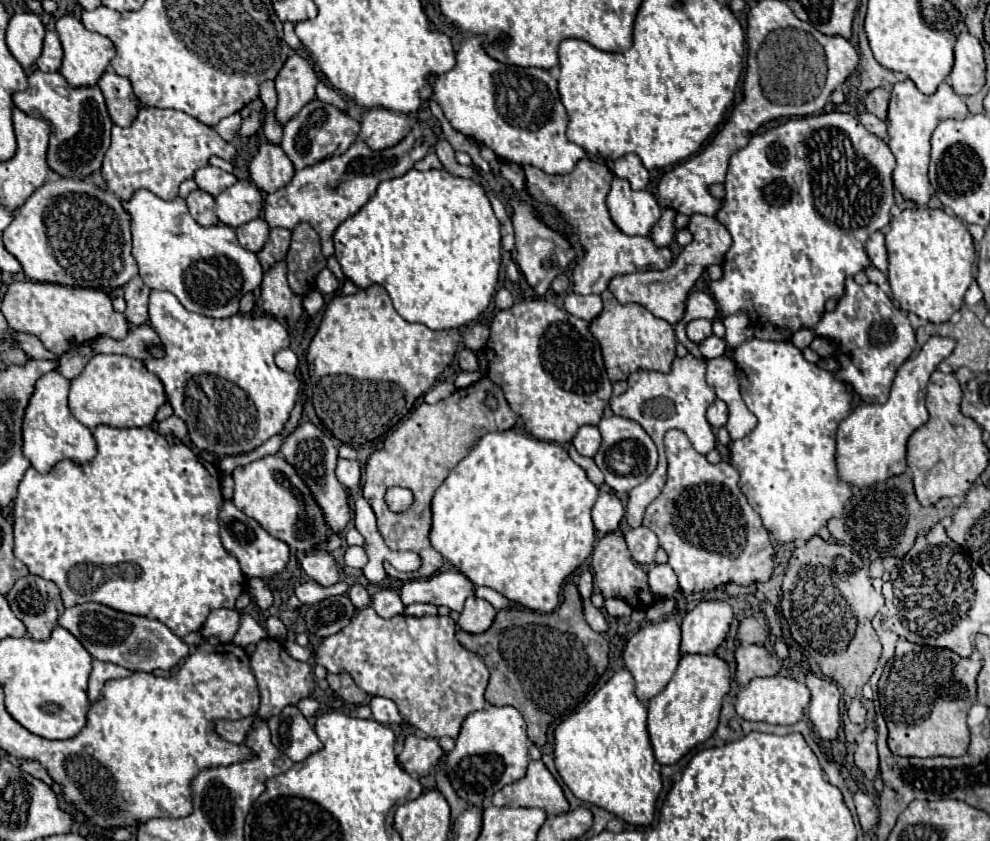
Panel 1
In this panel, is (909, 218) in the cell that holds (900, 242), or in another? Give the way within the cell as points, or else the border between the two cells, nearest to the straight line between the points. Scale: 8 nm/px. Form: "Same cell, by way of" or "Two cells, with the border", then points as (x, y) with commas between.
Same cell, by way of (898, 237), (901, 229)

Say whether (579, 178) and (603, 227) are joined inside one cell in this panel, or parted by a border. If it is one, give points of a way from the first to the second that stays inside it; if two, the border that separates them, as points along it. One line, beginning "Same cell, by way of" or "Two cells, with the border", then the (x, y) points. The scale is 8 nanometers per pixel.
Same cell, by way of (592, 213)

